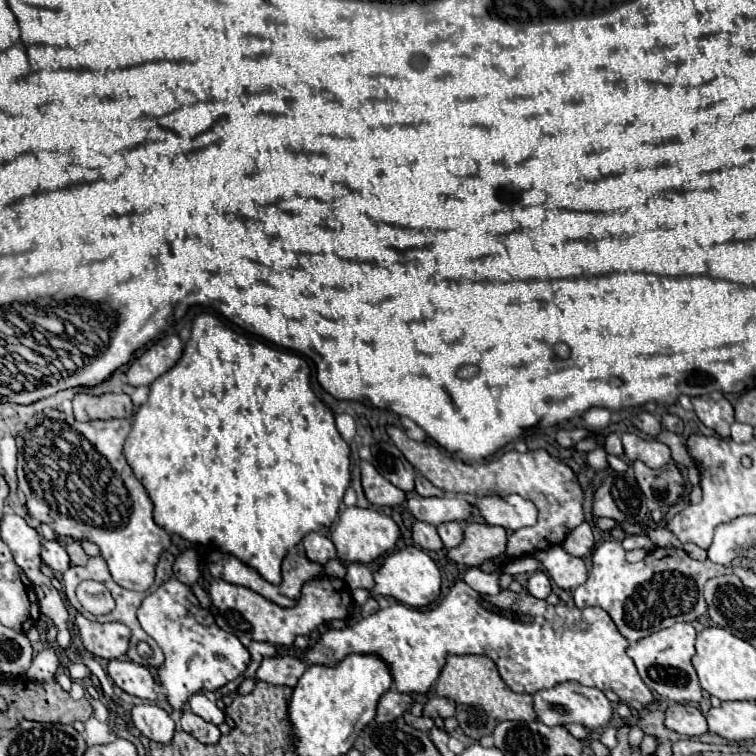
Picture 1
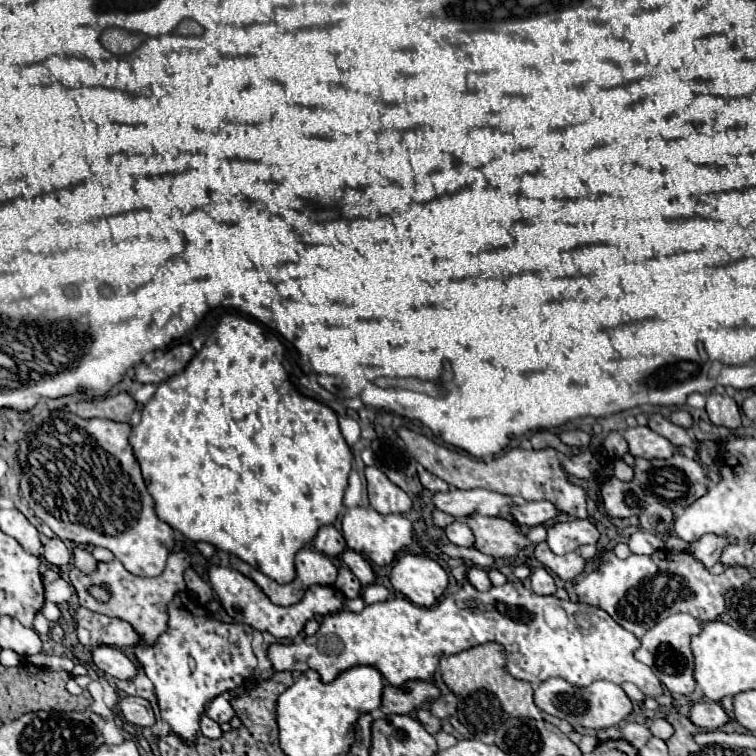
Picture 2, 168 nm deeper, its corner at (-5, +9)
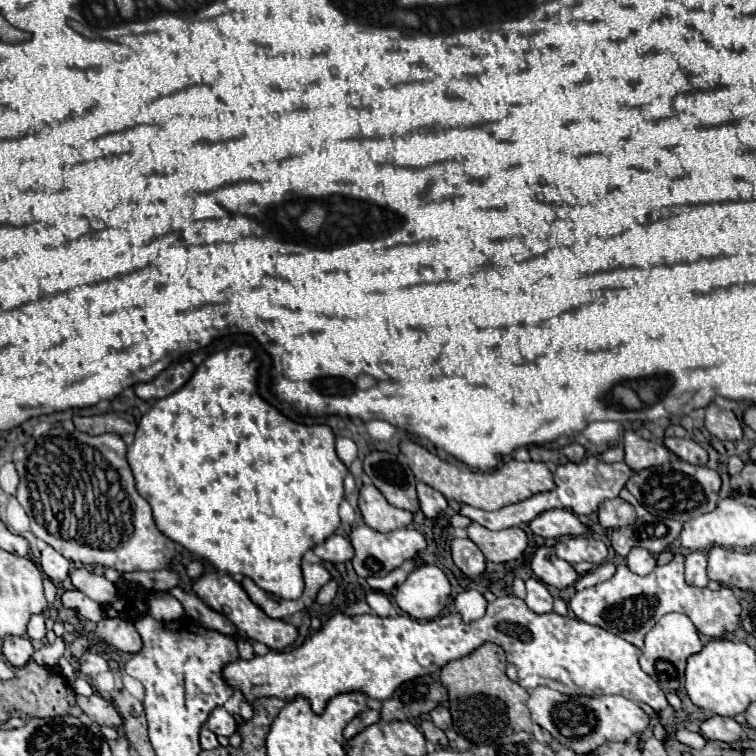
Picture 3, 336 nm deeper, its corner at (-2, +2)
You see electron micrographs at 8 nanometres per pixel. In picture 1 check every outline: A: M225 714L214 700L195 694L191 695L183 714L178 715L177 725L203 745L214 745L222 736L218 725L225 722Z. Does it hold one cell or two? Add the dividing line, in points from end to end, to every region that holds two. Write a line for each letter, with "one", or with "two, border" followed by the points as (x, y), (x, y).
A: two, border (187, 708), (202, 718), (217, 726)

